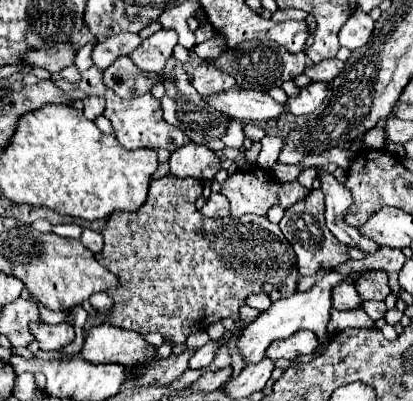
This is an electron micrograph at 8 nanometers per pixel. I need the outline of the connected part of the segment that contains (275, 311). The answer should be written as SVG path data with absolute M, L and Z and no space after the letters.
M330 272L326 274L324 278L316 280L316 284L306 290L306 292L294 292L292 296L286 296L286 298L280 298L278 302L274 302L270 306L270 310L262 312L244 332L244 336L238 340L238 348L242 352L242 356L246 358L248 364L254 364L254 362L260 362L264 356L266 356L266 350L268 346L274 342L274 340L282 340L282 338L288 338L292 336L296 330L312 330L314 334L318 334L320 338L320 346L326 342L328 334L326 334L326 328L328 328L328 322L330 322L330 310L332 310L332 290L334 286L342 284L342 282L356 282L364 272L358 272L354 276L346 276L346 274L340 274L340 272Z

